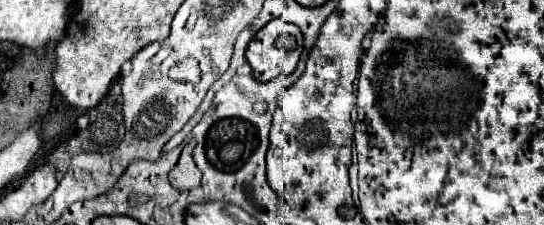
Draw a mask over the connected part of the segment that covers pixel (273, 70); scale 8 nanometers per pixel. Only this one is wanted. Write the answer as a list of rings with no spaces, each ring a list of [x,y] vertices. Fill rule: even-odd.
[[[274,19],[266,27],[262,27],[256,33],[256,37],[250,41],[246,51],[246,59],[254,71],[254,77],[266,83],[278,75],[292,73],[300,61],[300,53],[302,53],[300,41],[302,41],[300,29],[292,23],[286,23],[284,19]],[[278,35],[294,35],[298,39],[298,49],[288,53],[280,51],[274,45]]]

